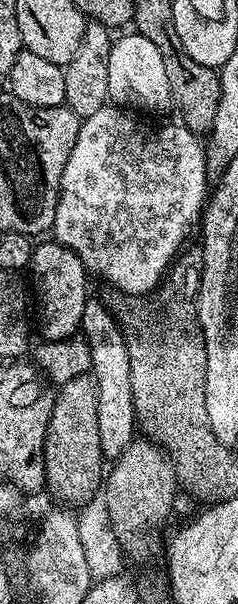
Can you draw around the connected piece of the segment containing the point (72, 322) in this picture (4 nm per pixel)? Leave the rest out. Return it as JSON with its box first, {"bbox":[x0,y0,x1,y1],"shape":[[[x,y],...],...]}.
{"bbox":[29,244,89,340],"shape":[[[64,244],[34,245],[31,253],[29,272],[35,275],[35,288],[39,291],[39,300],[43,303],[43,340],[66,340],[74,337],[81,328],[81,314],[89,298],[87,279],[89,273],[83,267],[81,258]]]}

